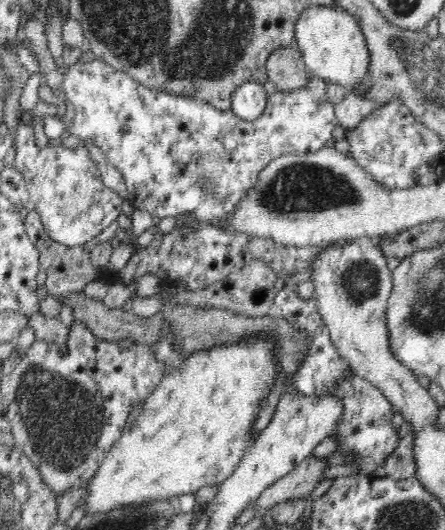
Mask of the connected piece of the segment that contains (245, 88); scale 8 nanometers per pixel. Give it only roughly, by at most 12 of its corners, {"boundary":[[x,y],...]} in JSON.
{"boundary":[[248,81],[231,97],[231,111],[258,120],[266,108],[262,84]]}

